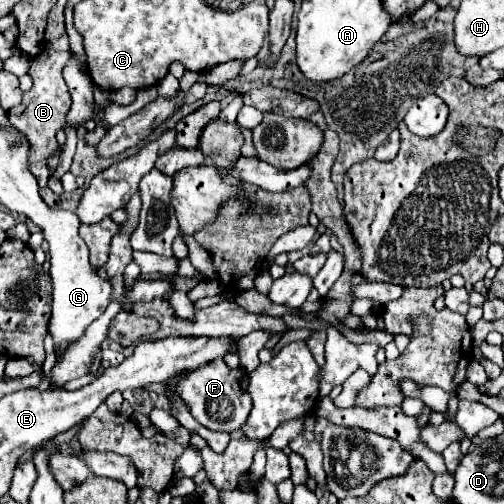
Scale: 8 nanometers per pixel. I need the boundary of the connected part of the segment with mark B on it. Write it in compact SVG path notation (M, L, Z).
M44 50L40 56L32 60L32 66L28 70L30 78L34 80L32 90L24 92L24 102L8 112L8 120L18 128L24 130L30 142L29 169L38 180L38 186L46 186L48 182L48 156L58 148L56 132L64 126L66 112L70 110L70 92L62 78L62 68L70 60L70 52L56 52L56 50Z

